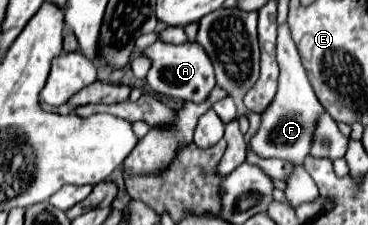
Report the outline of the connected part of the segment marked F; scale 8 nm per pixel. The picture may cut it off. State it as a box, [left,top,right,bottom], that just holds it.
[249,23,325,163]

